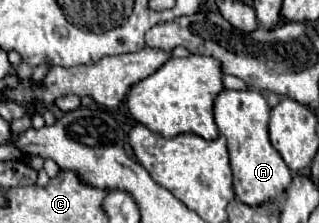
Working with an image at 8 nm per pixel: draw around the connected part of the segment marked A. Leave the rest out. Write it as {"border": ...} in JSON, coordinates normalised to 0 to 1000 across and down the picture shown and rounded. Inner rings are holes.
{"border":[[[699,404],[674,448],[674,547],[687,601],[712,619],[712,664],[724,700],[730,852],[737,879],[774,924],[818,924],[824,906],[868,888],[900,852],[918,798],[906,744],[843,637],[843,502],[850,484],[812,404]]]}

